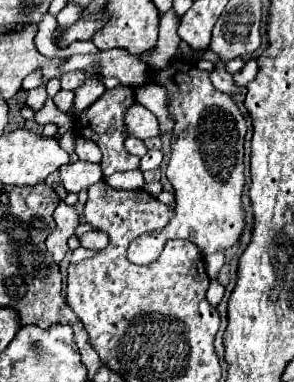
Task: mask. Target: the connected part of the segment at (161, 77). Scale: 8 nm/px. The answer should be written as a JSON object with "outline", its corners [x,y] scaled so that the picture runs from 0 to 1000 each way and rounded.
{"outline":[[[599,157],[571,178],[524,188],[503,215],[551,225],[571,246],[571,298],[592,314],[585,408],[565,466],[592,487],[599,560],[544,613],[490,613],[442,634],[435,681],[476,696],[524,686],[571,623],[633,623],[680,644],[687,665],[782,649],[830,597],[830,555],[816,534],[830,492],[830,351],[837,314],[782,246],[741,241],[701,183]]]}

